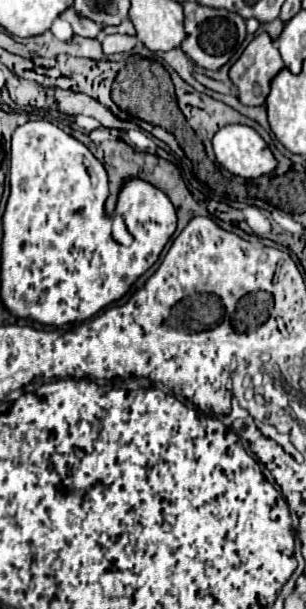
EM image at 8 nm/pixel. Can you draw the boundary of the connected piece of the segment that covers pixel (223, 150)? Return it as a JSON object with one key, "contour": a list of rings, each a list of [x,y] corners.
{"contour":[[[246,124],[222,126],[212,138],[212,148],[222,168],[247,180],[270,174],[276,168],[276,158],[262,136]]]}

